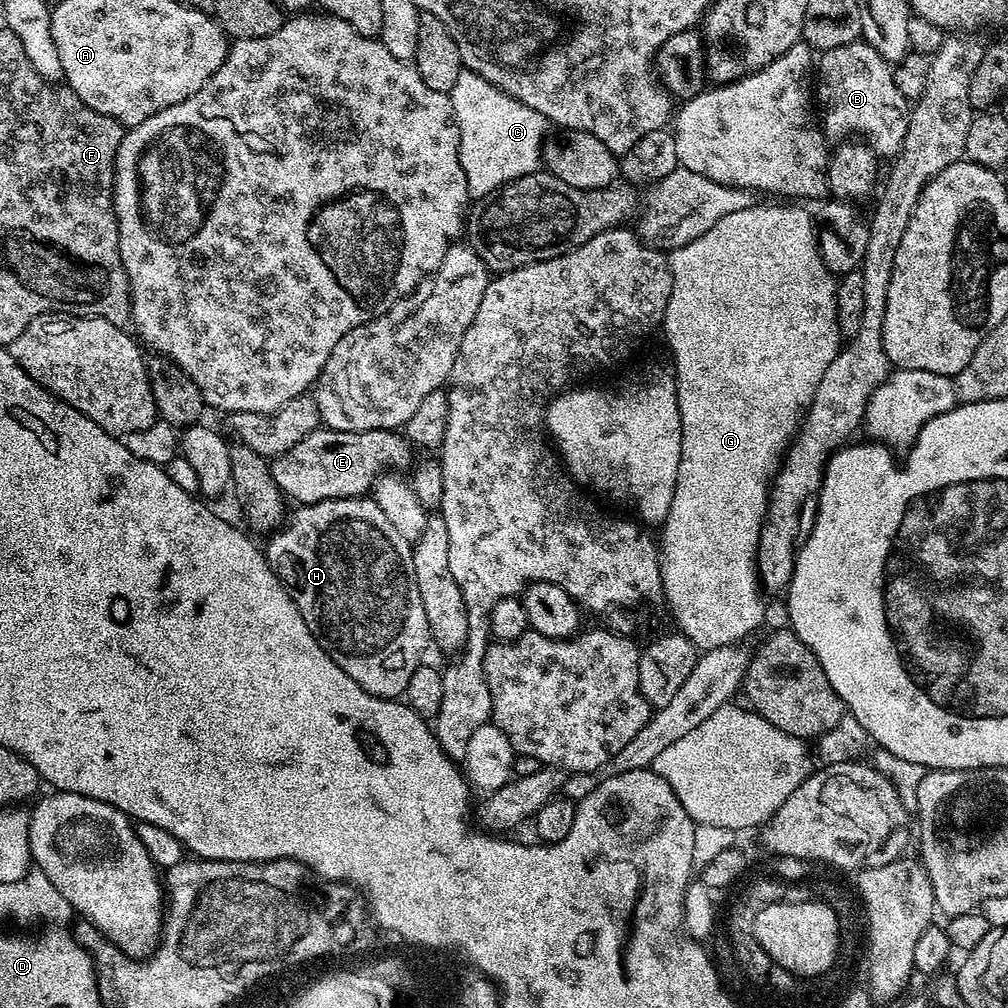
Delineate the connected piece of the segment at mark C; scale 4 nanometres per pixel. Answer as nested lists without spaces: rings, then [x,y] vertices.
[[[461,75],[450,94],[452,113],[460,135],[460,161],[466,174],[469,197],[483,198],[503,184],[537,171],[549,135],[550,121],[530,106],[518,102],[486,78]]]

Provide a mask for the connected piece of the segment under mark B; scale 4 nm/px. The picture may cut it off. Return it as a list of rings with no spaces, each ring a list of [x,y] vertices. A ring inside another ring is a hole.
[[[858,39],[846,46],[821,51],[818,56],[818,75],[814,80],[814,96],[822,109],[822,127],[829,137],[848,138],[853,134],[859,134],[872,145],[877,157],[892,158],[897,155],[906,138],[910,101],[895,85],[895,74],[889,61],[884,60],[882,54],[874,46],[863,39]]]

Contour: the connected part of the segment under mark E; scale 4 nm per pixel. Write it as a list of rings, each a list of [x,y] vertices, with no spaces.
[[[323,426],[315,432],[306,434],[298,446],[286,450],[286,454],[275,457],[271,461],[270,471],[272,478],[289,501],[297,500],[297,505],[317,504],[327,500],[354,500],[371,493],[372,485],[379,476],[385,475],[389,470],[404,470],[413,463],[414,449],[399,431],[370,430],[369,432],[335,432],[332,428]]]

